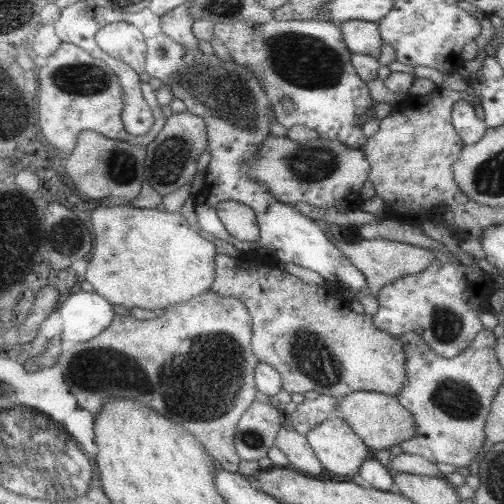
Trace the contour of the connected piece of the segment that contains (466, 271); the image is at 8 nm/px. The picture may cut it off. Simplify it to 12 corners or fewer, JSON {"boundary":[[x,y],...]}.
{"boundary":[[436,258],[380,290],[373,323],[454,358],[485,329],[493,276]]}

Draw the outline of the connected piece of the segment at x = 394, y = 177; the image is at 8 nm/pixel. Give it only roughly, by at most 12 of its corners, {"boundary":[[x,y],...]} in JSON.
{"boundary":[[472,92],[408,96],[362,148],[387,217],[418,224],[469,198],[451,121]]}

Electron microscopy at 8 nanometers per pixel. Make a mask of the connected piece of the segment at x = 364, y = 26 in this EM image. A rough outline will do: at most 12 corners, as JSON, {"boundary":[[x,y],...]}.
{"boundary":[[345,21],[350,53],[378,59],[383,48],[378,21]]}

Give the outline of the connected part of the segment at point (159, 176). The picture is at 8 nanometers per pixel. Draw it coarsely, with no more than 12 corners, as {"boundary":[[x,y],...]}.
{"boundary":[[172,114],[146,146],[145,180],[162,196],[193,182],[205,120]]}

